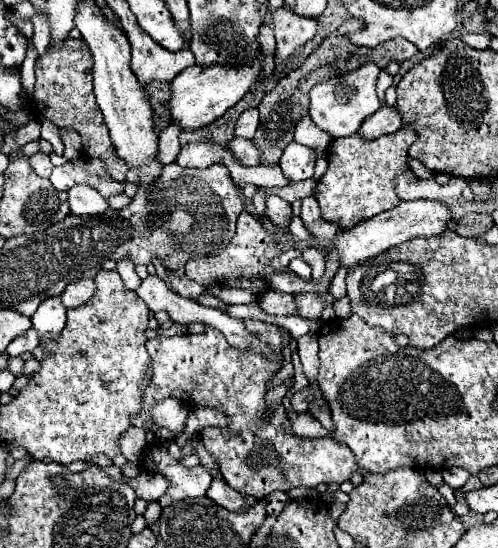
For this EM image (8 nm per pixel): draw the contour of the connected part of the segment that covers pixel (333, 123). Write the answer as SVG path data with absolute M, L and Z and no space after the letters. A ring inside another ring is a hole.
M364 64L354 72L344 76L334 76L310 90L310 118L318 128L322 128L330 138L342 138L358 132L362 122L380 108L380 98L376 94L376 78L380 68L376 64ZM348 90L348 96L344 94Z

